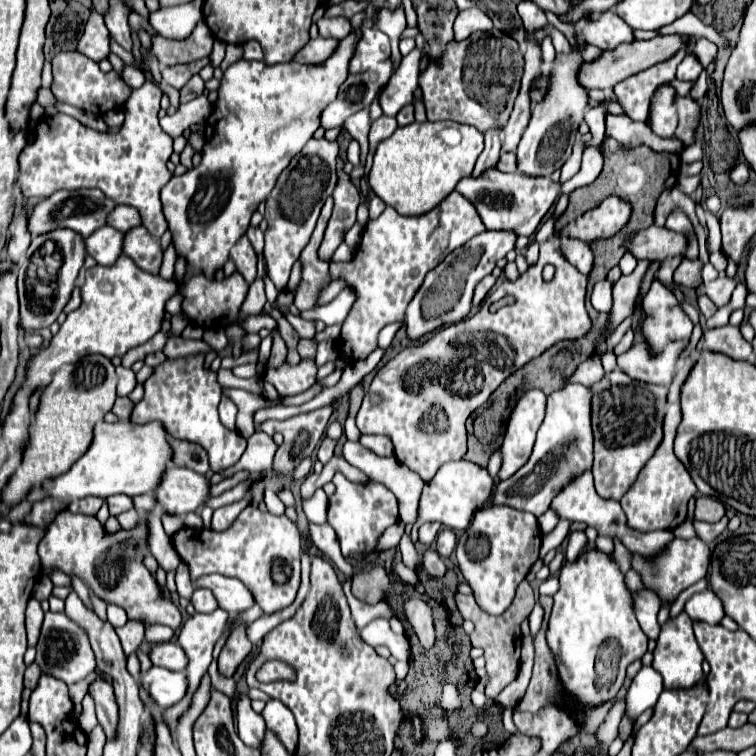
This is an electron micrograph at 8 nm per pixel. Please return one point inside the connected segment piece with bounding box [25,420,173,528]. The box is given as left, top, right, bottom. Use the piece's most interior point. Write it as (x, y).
(124, 458)

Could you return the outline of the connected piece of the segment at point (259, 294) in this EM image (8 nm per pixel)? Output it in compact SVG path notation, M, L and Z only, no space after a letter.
M257 278L251 284L251 288L249 288L249 294L247 294L247 300L243 304L243 310L245 310L245 314L261 314L265 302L267 302L267 298L265 298L265 284L263 284L261 278Z

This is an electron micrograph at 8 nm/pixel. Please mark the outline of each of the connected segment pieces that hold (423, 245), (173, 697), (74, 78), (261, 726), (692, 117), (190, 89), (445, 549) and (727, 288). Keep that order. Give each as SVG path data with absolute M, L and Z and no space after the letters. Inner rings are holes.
M451 192L425 216L401 216L387 206L377 220L369 220L355 258L351 262L331 262L333 280L343 276L347 286L357 294L357 302L343 322L341 352L351 360L367 358L377 348L379 330L391 322L403 322L405 308L421 286L425 274L443 262L447 252L453 252L485 230L475 206L459 192Z
M153 666L149 672L139 674L139 680L145 684L145 688L149 688L149 694L153 700L157 700L157 704L161 704L161 708L179 704L189 690L185 672L169 672L167 668L159 666Z
M61 52L53 58L53 86L51 92L57 96L59 102L71 104L75 108L93 112L93 114L105 114L109 110L121 108L129 96L131 96L131 86L115 72L101 72L97 62L79 56L79 52Z
M239 694L239 702L237 702L237 730L239 730L239 738L255 748L261 750L263 742L265 742L265 720L261 714L253 712L251 708L251 700L243 694Z
M675 96L675 106L677 106L677 114L679 114L679 128L677 128L677 136L683 140L685 146L689 146L693 142L693 130L695 124L699 120L699 106L691 96Z
M193 76L193 78L185 84L185 88L181 90L181 102L189 102L189 100L201 96L201 94L203 94L203 80Z
M443 528L443 530L439 532L439 536L437 536L435 546L437 546L437 552L441 554L441 558L451 556L451 554L455 552L455 546L457 546L457 536L455 536L455 532L449 530L449 528Z
M717 278L717 280L709 282L709 284L705 284L705 294L711 298L711 302L717 308L723 308L723 306L729 304L733 288L735 288L735 280L731 280L731 278Z

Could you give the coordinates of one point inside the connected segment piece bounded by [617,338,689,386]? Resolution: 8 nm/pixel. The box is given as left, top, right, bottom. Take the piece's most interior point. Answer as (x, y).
(643, 365)

